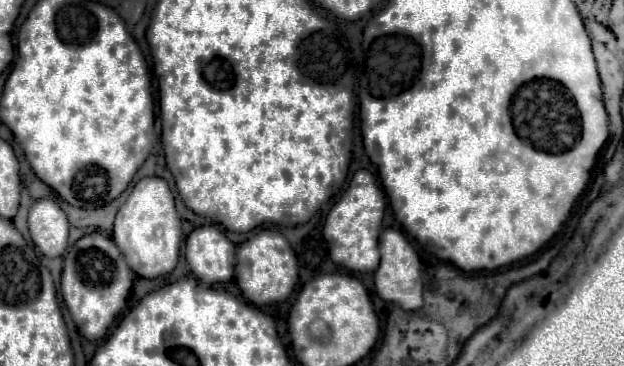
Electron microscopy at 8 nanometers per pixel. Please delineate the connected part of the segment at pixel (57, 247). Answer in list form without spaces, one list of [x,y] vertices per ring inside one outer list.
[[[37,200],[29,212],[29,232],[33,244],[47,258],[57,258],[67,248],[69,222],[53,200]]]

